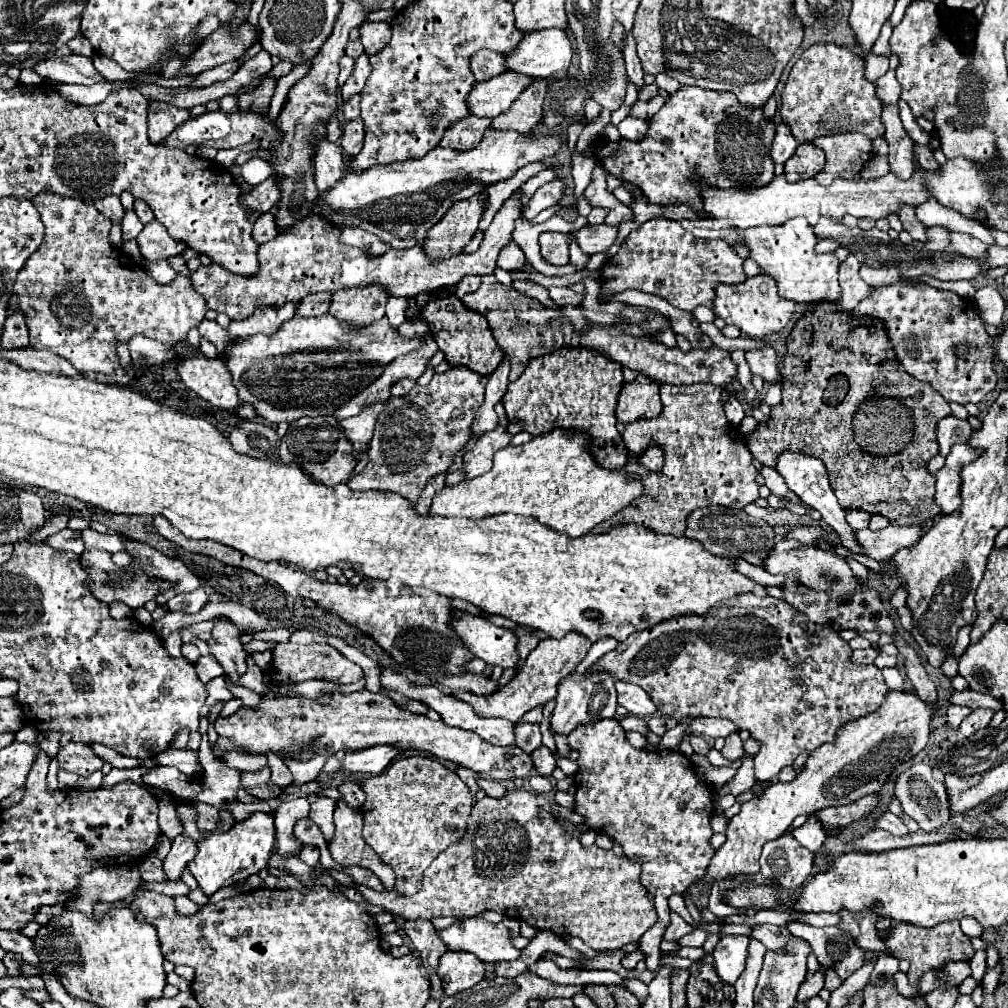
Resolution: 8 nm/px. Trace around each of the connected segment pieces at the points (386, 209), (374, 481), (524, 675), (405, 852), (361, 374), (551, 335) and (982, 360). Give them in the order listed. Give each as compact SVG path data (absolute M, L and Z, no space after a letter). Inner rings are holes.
M486 129L482 141L470 151L454 151L436 147L422 159L372 167L362 175L348 173L334 189L318 199L318 211L338 229L360 227L372 231L394 249L422 245L426 231L436 225L442 215L458 201L484 193L490 185L514 177L514 173L534 161L554 157L564 145L558 133L516 133Z
M452 367L442 375L434 375L426 387L416 385L404 397L390 397L370 441L368 465L348 481L348 487L392 491L416 503L426 481L444 473L454 455L470 441L470 425L484 399L482 391L480 375L474 375L468 367Z
M568 633L560 641L554 641L554 639L540 641L538 647L534 651L530 651L530 655L524 659L524 665L516 673L516 677L508 685L500 687L494 695L476 697L468 691L456 691L456 697L470 703L474 707L476 715L502 717L502 719L508 719L512 723L518 723L526 711L530 711L538 705L544 705L548 699L556 697L556 687L558 687L560 679L564 679L566 675L570 675L576 669L576 665L586 657L590 647L592 647L590 641L580 633Z
M410 755L394 761L382 775L368 777L362 783L366 799L360 807L364 815L364 841L396 871L396 891L402 895L414 895L422 889L422 875L426 867L450 845L458 843L466 833L466 821L472 809L472 795L464 781L438 759L426 755Z
M322 315L308 319L290 319L274 335L252 335L246 339L230 339L224 359L226 369L234 377L238 397L244 403L252 405L258 415L278 425L282 421L292 423L306 415L308 417L332 415L332 411L342 407L354 395L364 391L374 379L378 379L384 367L392 363L398 355L416 351L420 347L422 339L402 339L398 329L388 323L388 317L382 317L380 321L364 325L360 329L342 323L332 315Z
M494 275L482 277L480 289L462 297L462 303L464 303L464 307L470 307L470 311L476 311L476 313L486 317L490 331L494 333L494 339L504 349L504 353L510 355L510 365L512 365L510 381L516 381L522 375L522 371L526 369L530 359L548 355L556 349L562 349L564 341L562 341L560 313L568 315L572 319L574 327L590 327L590 323L582 317L582 307L568 305L568 307L562 307L560 311L542 307L536 299L528 299L526 295L518 293L516 289L500 285Z
M892 283L892 285L872 285L870 295L864 297L850 313L850 317L874 317L882 321L888 329L888 339L892 349L896 351L898 361L904 365L906 373L912 377L930 383L946 401L954 401L960 405L978 404L996 387L996 371L994 371L994 347L990 343L990 335L984 329L984 321L978 315L974 301L958 297L952 291L940 291L924 283ZM966 345L966 355L956 355L956 347Z

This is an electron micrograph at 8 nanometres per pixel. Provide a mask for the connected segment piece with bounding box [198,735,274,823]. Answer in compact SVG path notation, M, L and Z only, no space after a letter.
M202 735L202 743L198 749L198 757L200 757L200 765L204 767L204 779L202 779L202 793L198 795L198 799L202 803L208 803L216 809L224 809L230 813L230 817L238 823L248 819L252 813L256 811L264 811L264 813L274 813L272 807L268 803L252 803L252 805L244 805L236 799L236 791L240 787L240 773L238 769L230 769L226 765L216 763L216 757L210 749L208 737Z

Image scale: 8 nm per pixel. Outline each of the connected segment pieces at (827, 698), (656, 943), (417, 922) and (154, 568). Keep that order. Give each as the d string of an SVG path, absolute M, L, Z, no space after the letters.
M750 593L736 595L726 605L716 605L708 615L668 619L658 627L638 631L598 659L590 673L604 669L618 681L640 685L652 697L658 711L676 721L686 717L720 717L730 719L738 729L748 729L760 741L760 751L754 757L756 779L772 781L800 753L814 751L822 743L832 741L844 723L870 715L884 703L884 695L890 689L880 669L874 665L854 665L850 655L852 649L832 627L812 623L780 599Z
M600 719L596 723L580 725L576 727L568 743L572 749L580 751L578 759L578 773L576 773L576 811L586 819L580 831L596 831L604 833L616 843L622 845L624 855L630 859L640 859L642 863L642 885L654 895L656 901L656 911L658 911L658 923L656 927L650 927L640 943L642 951L646 953L646 967L648 971L656 973L660 967L660 941L662 935L668 927L670 913L668 913L668 897L672 893L684 893L690 885L698 883L702 875L706 875L706 867L710 863L710 855L714 855L714 849L710 845L712 837L712 827L710 827L710 817L714 813L714 797L712 789L702 783L696 775L696 769L692 761L680 753L680 751L644 751L644 749L634 749L626 737L624 729L616 719Z
M404 919L404 931L414 943L416 951L420 953L422 965L430 979L430 997L442 999L442 977L438 975L438 959L448 951L446 945L442 945L442 939L438 937L438 931L434 925L426 919Z
M126 539L126 551L136 557L134 559L136 569L142 569L152 577L160 577L160 579L176 583L174 589L170 589L166 593L164 591L158 593L158 597L156 597L158 605L164 605L170 597L174 597L174 595L178 595L182 591L194 591L196 587L202 585L202 579L198 579L180 559L166 557L160 551L152 549L150 545Z

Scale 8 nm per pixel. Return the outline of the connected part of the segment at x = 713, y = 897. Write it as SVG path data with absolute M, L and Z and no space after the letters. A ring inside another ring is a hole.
M715 883L711 888L708 906L707 906L710 912L712 912L714 915L716 915L719 918L729 916L733 913L744 914L742 911L736 910L730 907L729 905L722 903L719 900L719 890L720 890L719 883Z

